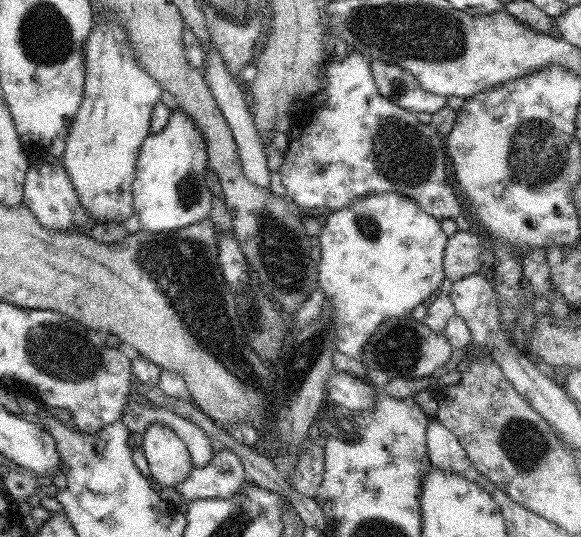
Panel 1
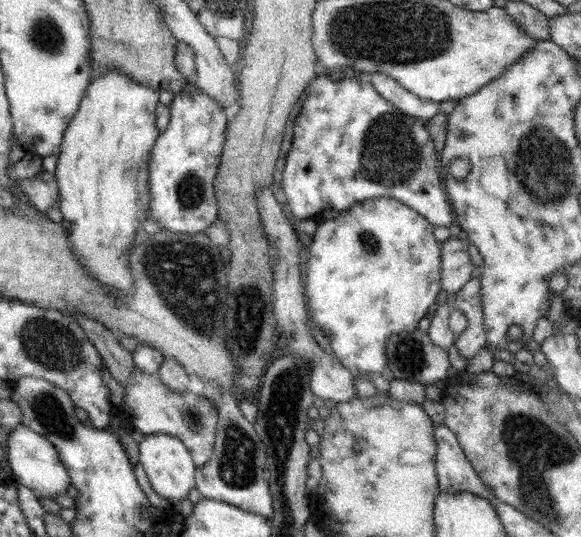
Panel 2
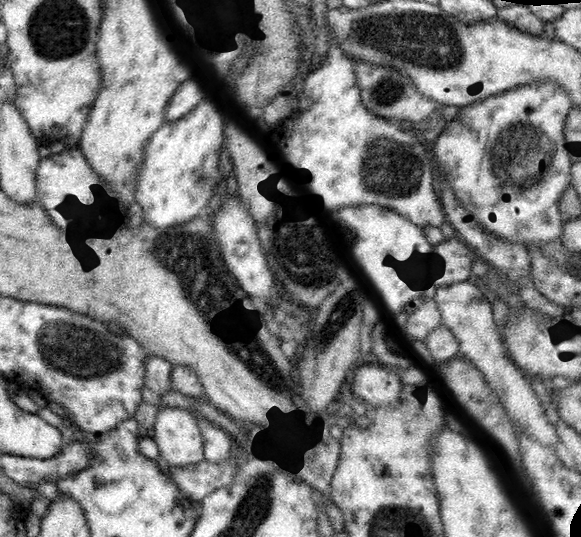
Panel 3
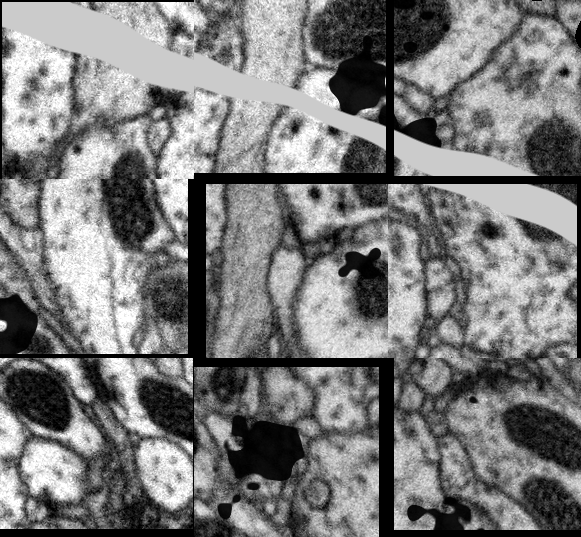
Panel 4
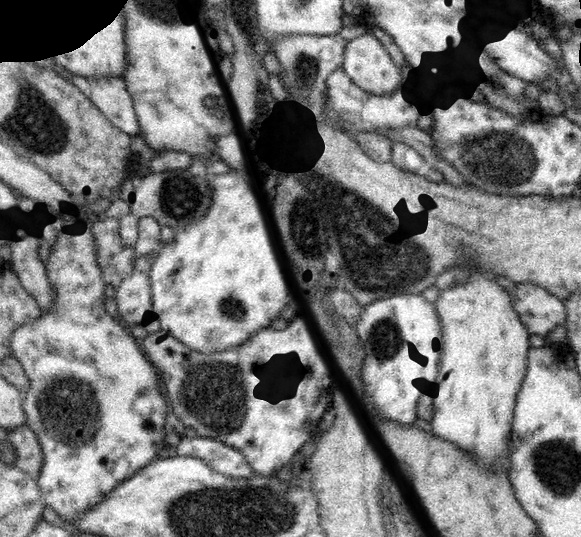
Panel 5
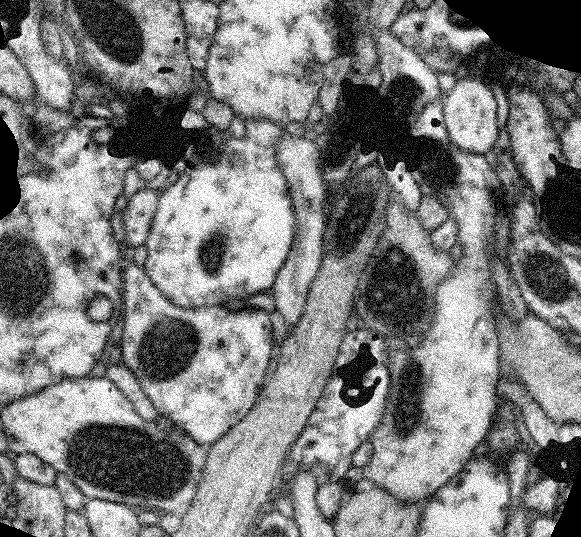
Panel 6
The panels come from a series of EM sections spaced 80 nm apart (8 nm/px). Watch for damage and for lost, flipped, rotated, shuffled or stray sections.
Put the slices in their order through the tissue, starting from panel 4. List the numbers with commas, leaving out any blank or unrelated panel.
4, 6, 2, 5, 1, 3

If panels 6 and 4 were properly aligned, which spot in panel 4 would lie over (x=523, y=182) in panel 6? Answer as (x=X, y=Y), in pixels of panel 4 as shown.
(x=95, y=421)

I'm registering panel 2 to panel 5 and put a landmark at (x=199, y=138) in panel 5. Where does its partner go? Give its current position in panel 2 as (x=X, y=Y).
(x=375, y=407)

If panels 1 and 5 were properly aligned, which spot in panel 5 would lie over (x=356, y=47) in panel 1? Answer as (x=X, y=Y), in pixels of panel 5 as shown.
(x=271, y=492)

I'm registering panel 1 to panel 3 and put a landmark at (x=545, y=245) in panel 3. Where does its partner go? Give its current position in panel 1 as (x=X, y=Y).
(x=557, y=237)

